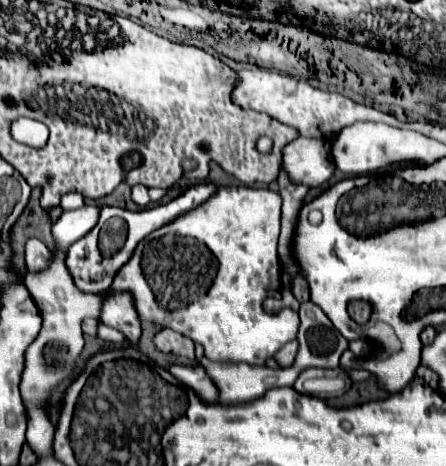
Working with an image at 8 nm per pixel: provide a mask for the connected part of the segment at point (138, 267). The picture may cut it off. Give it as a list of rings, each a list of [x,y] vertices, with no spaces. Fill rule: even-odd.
[[[219,187],[217,195],[213,199],[209,199],[209,203],[177,217],[173,223],[149,233],[135,249],[133,259],[129,259],[119,273],[115,275],[109,293],[131,293],[133,297],[133,305],[135,311],[139,315],[141,321],[151,321],[157,323],[161,327],[169,327],[173,331],[179,331],[183,335],[187,335],[189,339],[193,339],[195,343],[203,345],[205,349],[205,357],[213,363],[249,363],[249,365],[265,365],[267,359],[271,359],[285,343],[293,341],[297,337],[297,329],[299,329],[299,315],[291,309],[281,309],[279,313],[265,313],[263,311],[263,301],[267,297],[273,299],[281,299],[281,267],[279,267],[279,253],[277,253],[277,239],[279,239],[279,227],[281,227],[281,197],[279,193],[271,191],[271,189],[251,189],[251,187]],[[201,283],[211,283],[211,287],[201,295]]]

